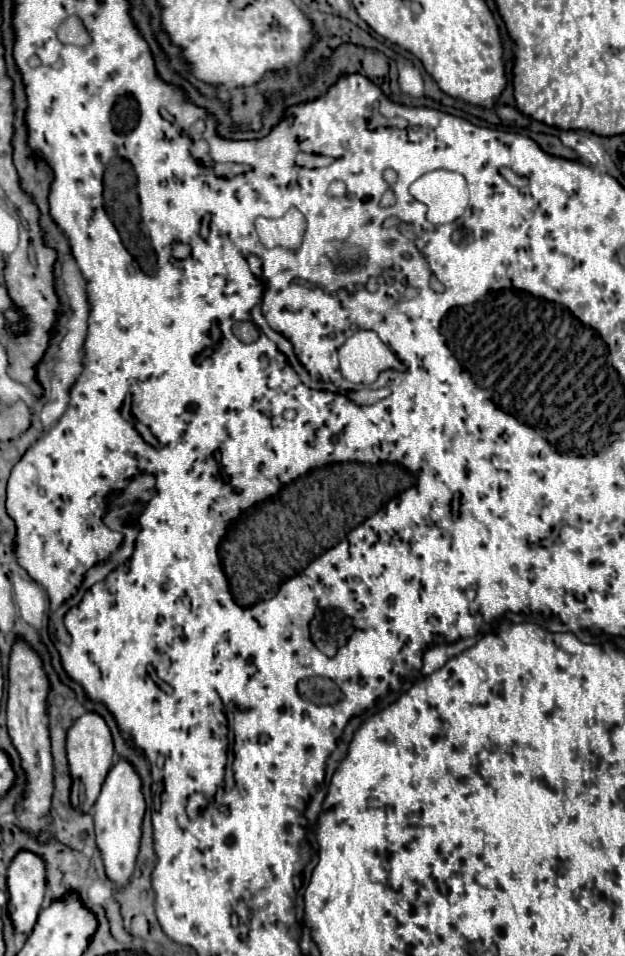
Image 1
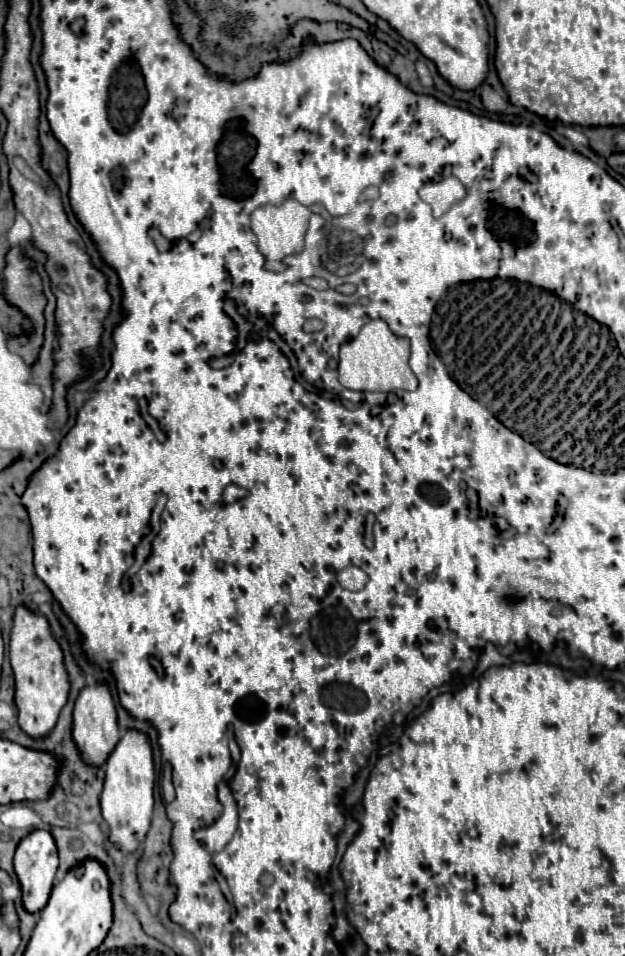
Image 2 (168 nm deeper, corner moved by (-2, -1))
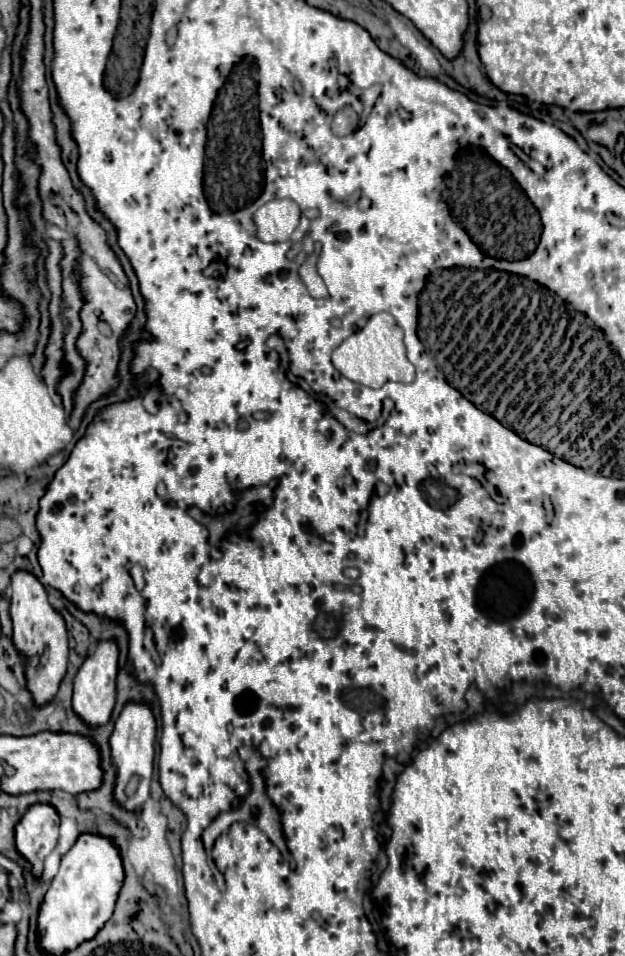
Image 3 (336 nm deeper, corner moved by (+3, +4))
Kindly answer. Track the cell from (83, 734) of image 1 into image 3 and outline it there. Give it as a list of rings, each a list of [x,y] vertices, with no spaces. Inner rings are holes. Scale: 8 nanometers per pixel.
[[[98,640],[94,650],[84,658],[76,678],[74,678],[74,712],[90,726],[100,726],[110,720],[116,696],[116,674],[118,674],[118,644],[116,640]]]

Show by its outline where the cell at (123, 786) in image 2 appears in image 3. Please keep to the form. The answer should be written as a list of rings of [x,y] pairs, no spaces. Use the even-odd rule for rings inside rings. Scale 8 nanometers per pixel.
[[[126,702],[110,738],[112,758],[118,768],[114,798],[126,810],[140,810],[146,798],[150,796],[150,780],[154,772],[154,740],[156,740],[156,720],[150,706],[146,702]]]

